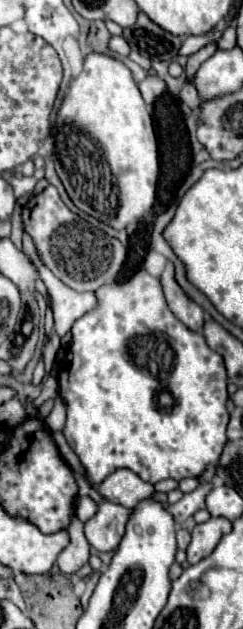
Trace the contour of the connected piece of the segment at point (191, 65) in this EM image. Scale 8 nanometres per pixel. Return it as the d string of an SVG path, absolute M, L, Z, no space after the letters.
M209 44L208 46L205 46L204 48L199 50L196 54L188 57L186 63L186 80L194 76L200 68L201 64L208 58L210 58L210 56L212 56L217 49L217 44Z

